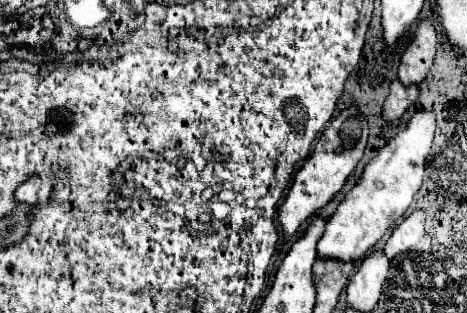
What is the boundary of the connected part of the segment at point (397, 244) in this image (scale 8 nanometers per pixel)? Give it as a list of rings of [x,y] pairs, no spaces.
[[[414,211],[410,217],[406,217],[392,233],[392,237],[386,241],[384,245],[384,253],[388,259],[394,259],[398,255],[404,255],[408,251],[412,251],[412,247],[416,247],[420,243],[420,239],[424,237],[424,221],[426,215],[424,211]]]

